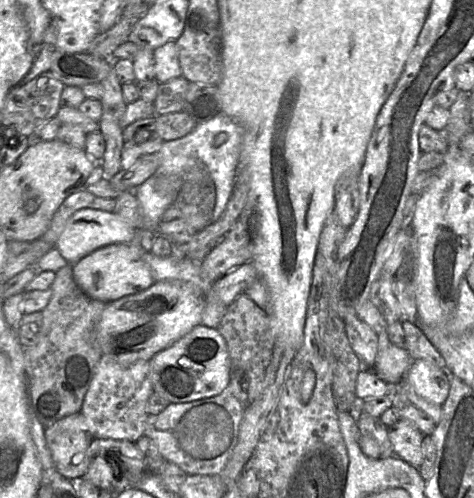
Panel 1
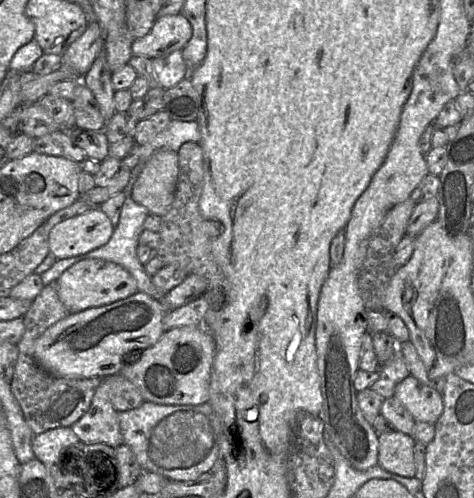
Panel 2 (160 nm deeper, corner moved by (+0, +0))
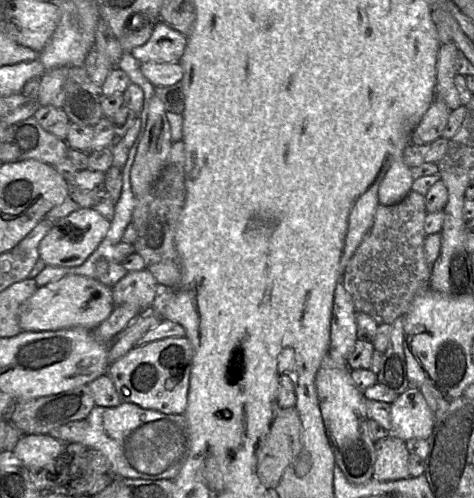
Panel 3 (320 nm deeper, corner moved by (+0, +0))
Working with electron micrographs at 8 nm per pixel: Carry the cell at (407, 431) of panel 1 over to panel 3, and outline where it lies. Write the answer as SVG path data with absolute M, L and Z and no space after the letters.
M392 434L375 442L373 478L382 482L409 478L408 457L406 442Z

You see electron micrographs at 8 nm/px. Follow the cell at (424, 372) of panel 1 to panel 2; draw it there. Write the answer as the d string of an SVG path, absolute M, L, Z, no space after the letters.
M408 375L395 390L395 396L416 422L435 424L443 411L443 394Z

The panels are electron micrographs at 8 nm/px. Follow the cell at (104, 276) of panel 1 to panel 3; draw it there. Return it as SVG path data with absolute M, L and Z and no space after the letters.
M67 275L38 288L21 307L19 325L23 332L56 331L66 328L94 330L113 312L112 287L80 275Z

